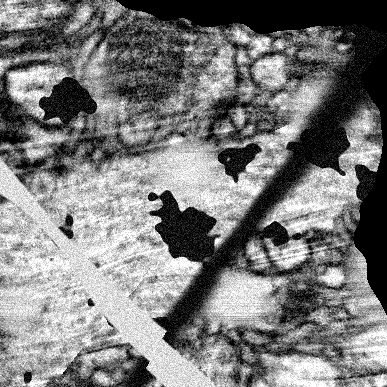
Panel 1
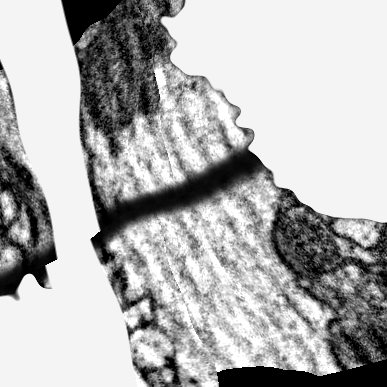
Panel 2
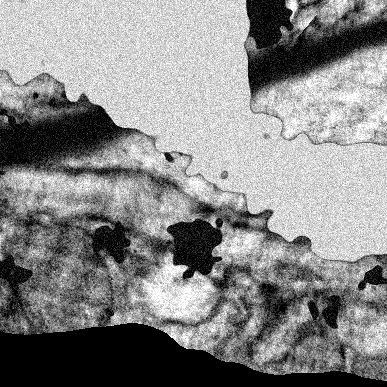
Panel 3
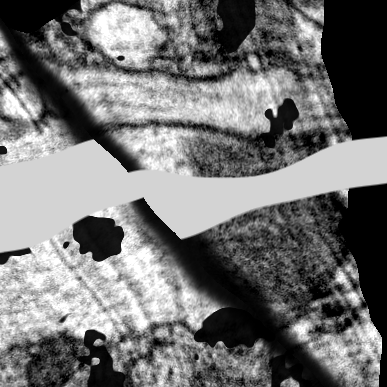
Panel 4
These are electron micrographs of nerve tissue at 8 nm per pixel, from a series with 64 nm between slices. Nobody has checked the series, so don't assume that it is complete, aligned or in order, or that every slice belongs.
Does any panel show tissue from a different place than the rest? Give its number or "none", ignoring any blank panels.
none

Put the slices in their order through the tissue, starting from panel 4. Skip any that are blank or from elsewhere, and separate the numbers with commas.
4, 3, 2, 1

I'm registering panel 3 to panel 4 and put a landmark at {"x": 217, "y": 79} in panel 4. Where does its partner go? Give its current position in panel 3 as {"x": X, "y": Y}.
{"x": 85, "y": 215}

